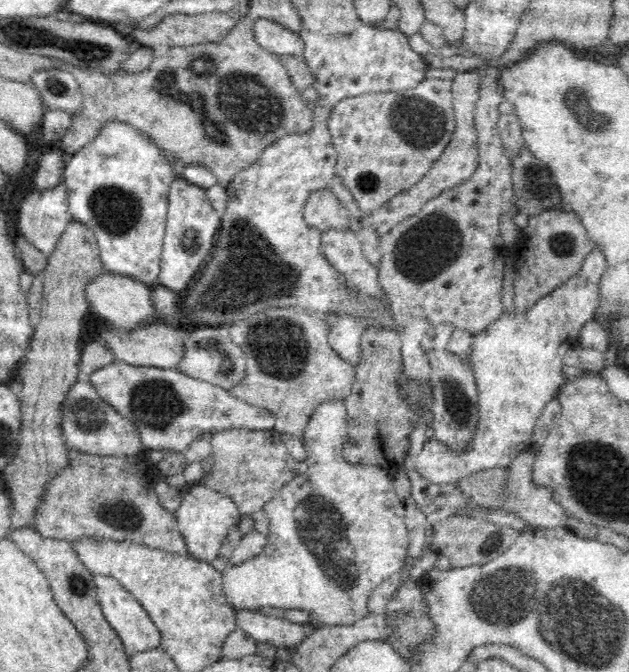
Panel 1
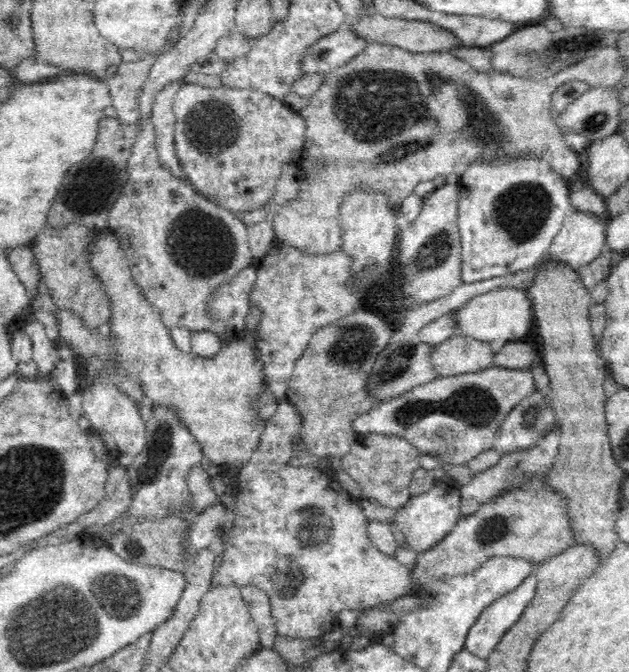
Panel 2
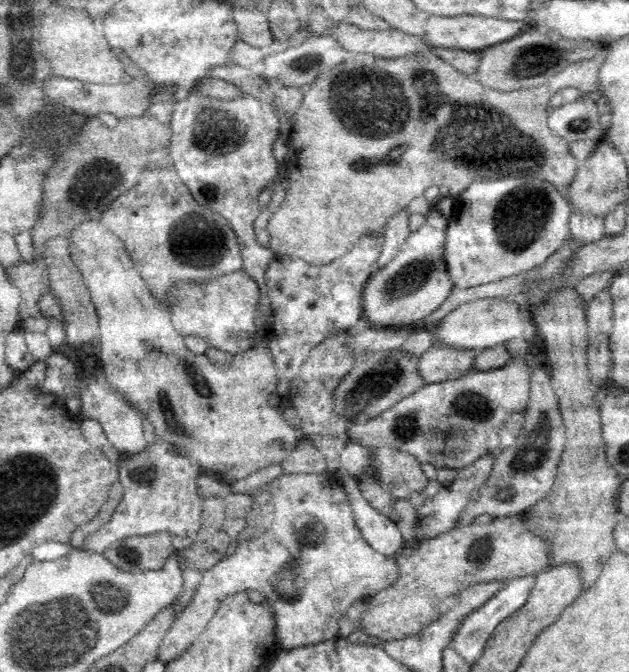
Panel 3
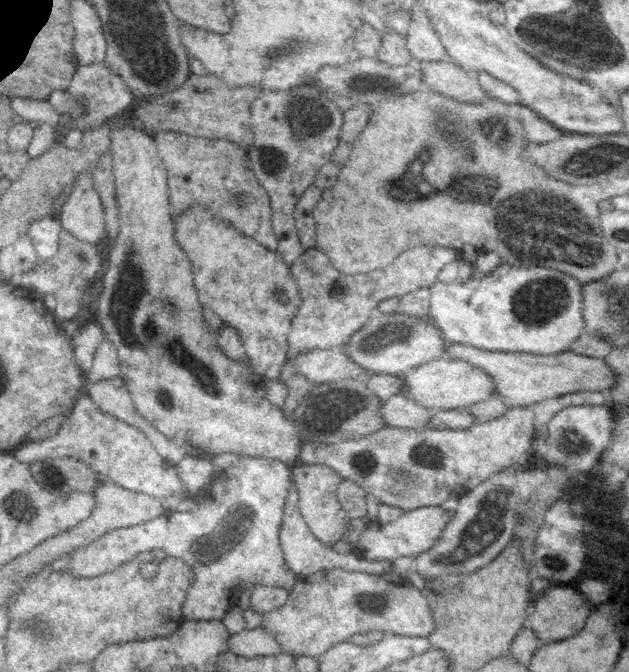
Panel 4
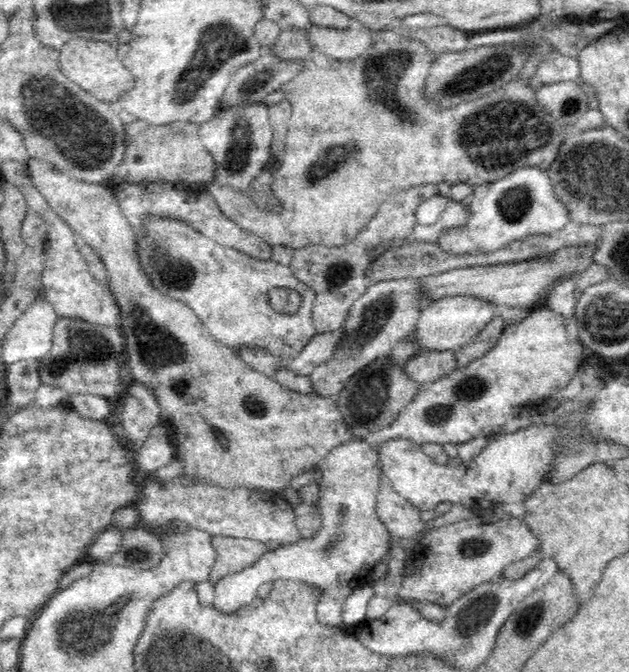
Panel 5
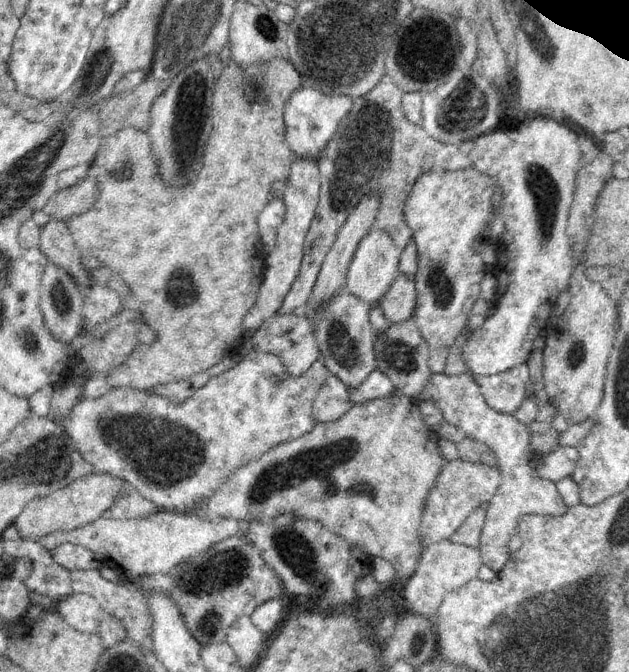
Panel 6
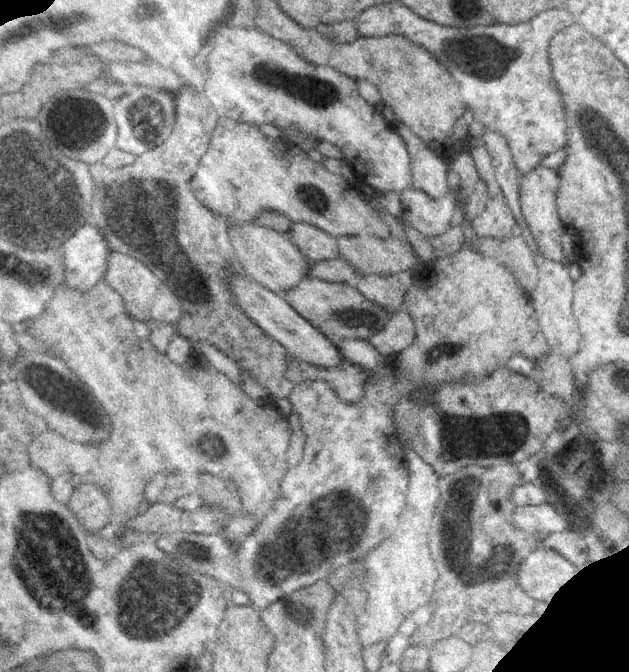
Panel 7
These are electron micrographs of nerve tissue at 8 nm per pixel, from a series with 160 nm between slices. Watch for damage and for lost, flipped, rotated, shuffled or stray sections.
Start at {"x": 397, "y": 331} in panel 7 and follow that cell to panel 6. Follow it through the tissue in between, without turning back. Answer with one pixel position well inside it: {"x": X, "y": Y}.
{"x": 333, "y": 401}

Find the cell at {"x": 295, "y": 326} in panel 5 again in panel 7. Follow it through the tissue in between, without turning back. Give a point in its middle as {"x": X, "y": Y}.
{"x": 344, "y": 497}

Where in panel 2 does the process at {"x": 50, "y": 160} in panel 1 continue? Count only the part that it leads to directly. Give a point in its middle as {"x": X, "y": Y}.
{"x": 583, "y": 199}

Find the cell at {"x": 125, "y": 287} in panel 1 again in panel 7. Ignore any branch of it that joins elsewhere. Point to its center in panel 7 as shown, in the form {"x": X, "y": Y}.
{"x": 270, "y": 257}

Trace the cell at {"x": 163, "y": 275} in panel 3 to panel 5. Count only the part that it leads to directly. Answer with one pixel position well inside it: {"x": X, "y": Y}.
{"x": 191, "y": 202}

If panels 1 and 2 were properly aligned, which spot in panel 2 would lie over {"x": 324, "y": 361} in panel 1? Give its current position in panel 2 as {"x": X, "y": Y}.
{"x": 304, "y": 361}

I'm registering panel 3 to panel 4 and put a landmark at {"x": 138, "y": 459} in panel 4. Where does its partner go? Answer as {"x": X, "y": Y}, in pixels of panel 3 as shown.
{"x": 195, "y": 515}

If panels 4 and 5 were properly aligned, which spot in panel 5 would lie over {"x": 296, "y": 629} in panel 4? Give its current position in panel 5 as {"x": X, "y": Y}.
{"x": 432, "y": 594}

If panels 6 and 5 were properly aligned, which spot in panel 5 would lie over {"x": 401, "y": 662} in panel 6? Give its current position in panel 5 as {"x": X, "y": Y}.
{"x": 96, "y": 557}

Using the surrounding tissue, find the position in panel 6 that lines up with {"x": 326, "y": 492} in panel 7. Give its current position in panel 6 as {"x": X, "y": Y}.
{"x": 178, "y": 430}

